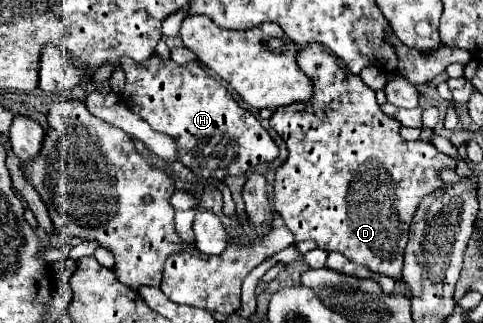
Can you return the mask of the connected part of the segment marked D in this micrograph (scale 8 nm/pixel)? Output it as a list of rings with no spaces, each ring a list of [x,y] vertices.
[[[324,45],[298,49],[296,63],[312,79],[314,95],[304,103],[280,107],[270,117],[272,129],[280,133],[290,151],[288,161],[276,169],[272,183],[274,209],[296,235],[296,241],[312,239],[328,253],[340,251],[350,261],[366,265],[374,273],[400,279],[410,219],[422,197],[444,185],[436,173],[444,167],[452,167],[452,157],[436,151],[428,141],[404,141],[400,137],[402,125],[380,111],[374,91],[358,75],[348,73],[344,63],[328,53]]]

